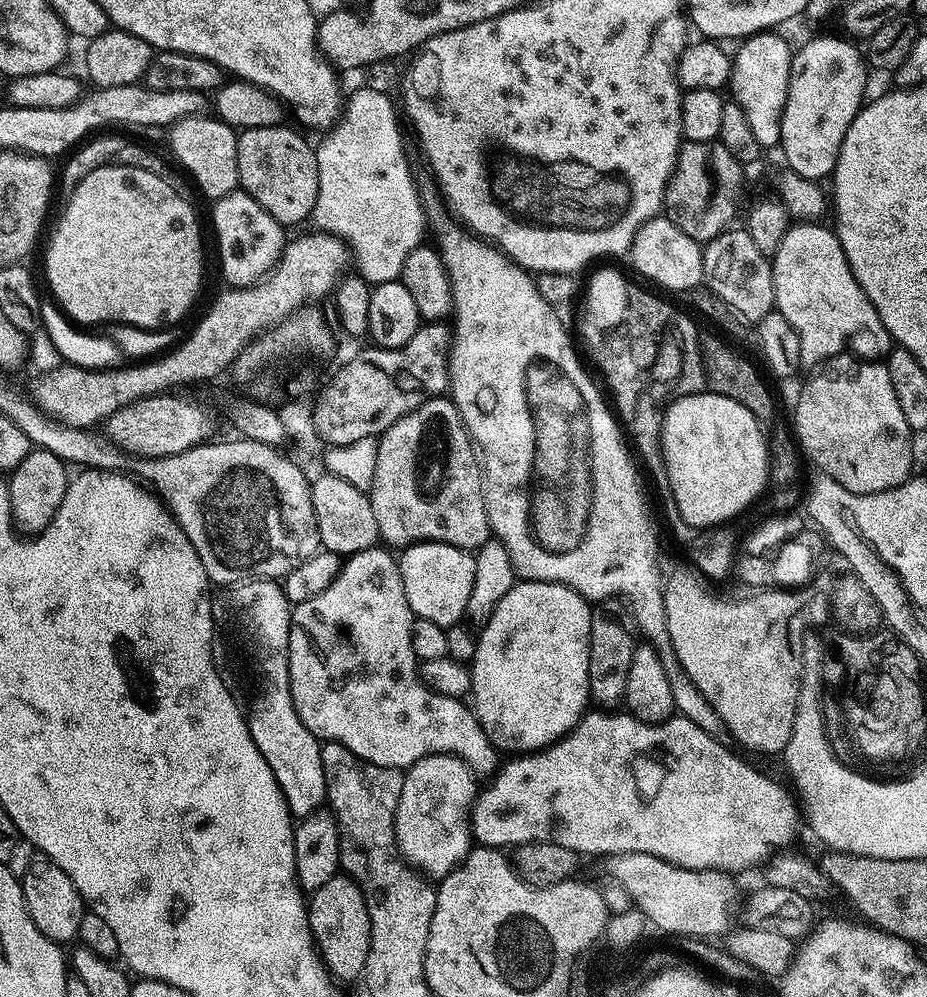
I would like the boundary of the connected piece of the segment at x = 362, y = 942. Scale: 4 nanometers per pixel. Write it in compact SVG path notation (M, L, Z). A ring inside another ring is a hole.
M337 874L317 892L311 893L307 906L312 938L324 964L339 981L359 981L363 977L366 958L370 954L372 925L362 890L351 876Z

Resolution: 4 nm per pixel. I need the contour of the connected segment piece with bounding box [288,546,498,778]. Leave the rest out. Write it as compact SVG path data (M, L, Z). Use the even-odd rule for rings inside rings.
M377 546L347 557L343 561L340 573L334 578L334 582L330 582L330 586L326 586L326 590L322 590L322 594L293 607L292 629L288 643L288 681L298 718L302 718L304 725L315 734L317 740L338 742L342 746L346 746L358 758L362 758L366 762L374 762L374 766L407 770L411 764L418 762L423 756L457 756L459 760L463 760L468 765L468 769L477 777L491 777L498 768L498 763L496 764L498 749L484 733L484 727L480 725L475 711L463 699L455 700L449 696L432 692L420 679L418 661L412 645L414 613L407 605L406 594L403 593L402 574L397 557L395 555L392 557L391 554L393 555L387 547Z

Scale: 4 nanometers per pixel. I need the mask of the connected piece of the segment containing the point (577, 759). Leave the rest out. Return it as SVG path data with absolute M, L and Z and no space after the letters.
M592 710L587 714L581 716L580 721L576 723L576 727L571 732L566 733L563 738L557 743L549 744L546 748L541 748L539 752L529 752L527 754L517 755L508 765L501 767L499 771L491 777L488 789L481 791L476 797L476 803L472 805L470 811L472 814L472 834L477 845L485 848L494 848L497 850L507 849L507 844L511 846L519 846L521 844L534 844L537 842L551 841L553 844L561 844L566 846L569 850L577 854L583 854L585 852L588 856L601 856L601 858L607 858L609 856L617 856L623 852L633 852L634 854L650 854L654 858L662 858L666 862L670 862L674 866L679 868L689 868L690 870L714 870L715 872L726 872L729 874L735 874L735 872L744 872L747 868L752 868L755 864L763 865L769 858L777 855L792 839L796 836L796 827L802 824L802 812L798 807L797 801L794 799L793 793L788 792L779 784L776 780L771 780L764 772L759 772L752 764L747 764L740 756L735 756L727 747L729 746L723 740L715 740L710 734L706 734L706 730L702 730L702 726L694 726L694 722L690 722L685 716L679 714L673 714L669 720L662 722L661 724L644 724L641 720L635 720L633 716L627 714L621 714L621 716L615 716L617 713L612 710Z

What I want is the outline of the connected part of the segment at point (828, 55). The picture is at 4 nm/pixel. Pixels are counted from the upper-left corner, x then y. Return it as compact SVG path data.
M816 36L805 42L801 48L795 49L790 70L790 90L786 98L786 110L782 114L782 134L778 145L784 151L787 167L793 172L802 174L817 182L831 177L836 169L838 154L842 150L842 138L846 138L846 130L850 122L856 120L865 103L864 91L868 88L869 65L863 51L855 48L851 39L840 36Z

